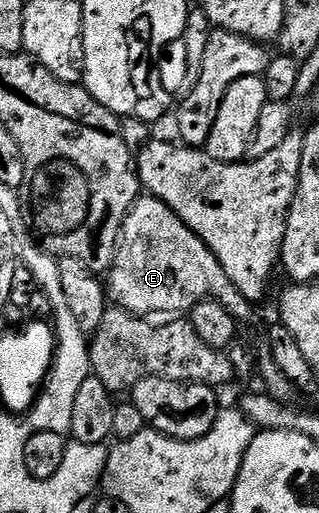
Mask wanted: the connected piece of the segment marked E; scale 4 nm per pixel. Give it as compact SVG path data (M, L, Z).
M141 195L132 203L131 208L127 211L127 217L123 221L119 244L115 250L115 264L111 266L105 277L105 292L112 302L120 309L128 309L129 312L136 315L151 315L147 313L171 313L167 315L187 315L190 314L191 308L199 301L219 301L235 316L236 322L243 323L251 317L252 302L245 299L245 295L241 295L241 291L237 291L237 287L229 279L229 275L225 275L225 267L221 267L221 263L217 259L217 255L213 255L213 251L209 251L209 247L200 239L198 235L189 228L172 209L167 206L161 199L150 195Z

